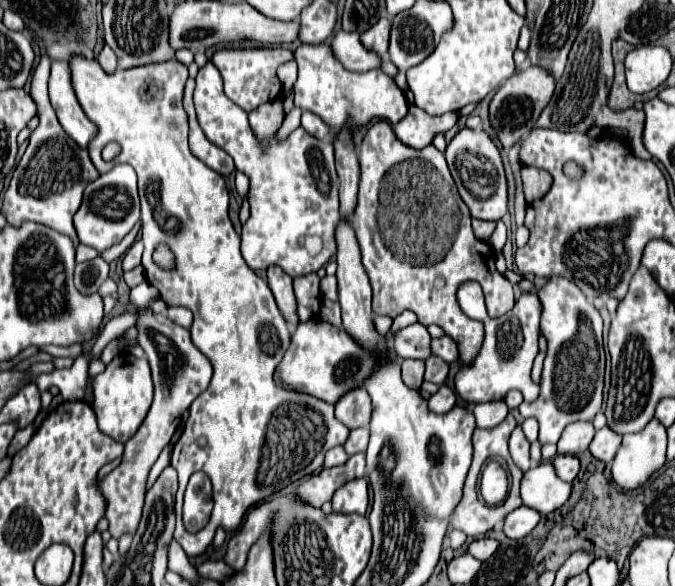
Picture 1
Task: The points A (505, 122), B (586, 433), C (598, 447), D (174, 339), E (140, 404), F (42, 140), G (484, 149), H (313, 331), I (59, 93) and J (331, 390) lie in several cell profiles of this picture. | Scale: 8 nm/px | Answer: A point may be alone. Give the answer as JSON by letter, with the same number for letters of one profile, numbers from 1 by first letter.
{"A":1,"B":2,"C":3,"D":4,"E":5,"F":6,"G":7,"H":8,"I":9,"J":8}

